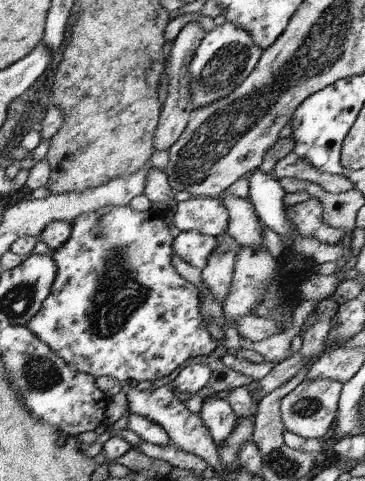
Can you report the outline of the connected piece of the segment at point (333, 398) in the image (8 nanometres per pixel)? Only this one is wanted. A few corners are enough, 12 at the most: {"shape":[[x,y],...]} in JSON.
{"shape":[[302,382],[280,400],[285,430],[330,436],[343,384]]}

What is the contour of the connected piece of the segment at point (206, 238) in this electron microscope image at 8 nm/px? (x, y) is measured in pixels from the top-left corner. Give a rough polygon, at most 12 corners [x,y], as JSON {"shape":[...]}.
{"shape":[[182,231],[173,240],[173,252],[204,270],[218,238]]}

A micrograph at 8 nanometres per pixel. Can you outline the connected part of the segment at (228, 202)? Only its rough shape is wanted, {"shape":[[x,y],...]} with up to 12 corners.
{"shape":[[232,194],[221,201],[227,232],[239,246],[266,250],[264,226],[250,202]]}

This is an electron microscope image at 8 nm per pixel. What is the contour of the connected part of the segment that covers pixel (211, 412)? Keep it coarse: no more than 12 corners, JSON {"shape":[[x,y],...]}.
{"shape":[[224,398],[203,400],[199,415],[216,448],[232,434],[236,416]]}

